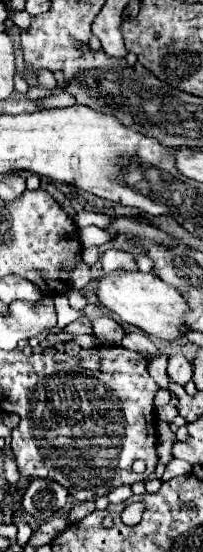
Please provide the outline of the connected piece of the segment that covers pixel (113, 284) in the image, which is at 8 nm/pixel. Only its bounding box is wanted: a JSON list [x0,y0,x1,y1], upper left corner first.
[95,269,187,339]

